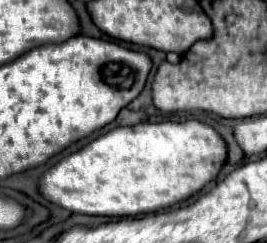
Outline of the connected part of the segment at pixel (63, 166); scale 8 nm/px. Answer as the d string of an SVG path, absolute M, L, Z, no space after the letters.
M186 120L186 122L160 122L160 124L136 124L130 128L114 128L94 142L86 144L82 150L66 156L54 168L50 168L40 182L40 192L50 202L76 212L92 216L138 216L170 208L178 202L188 200L200 192L208 182L212 182L228 158L228 148L224 138L206 122Z

